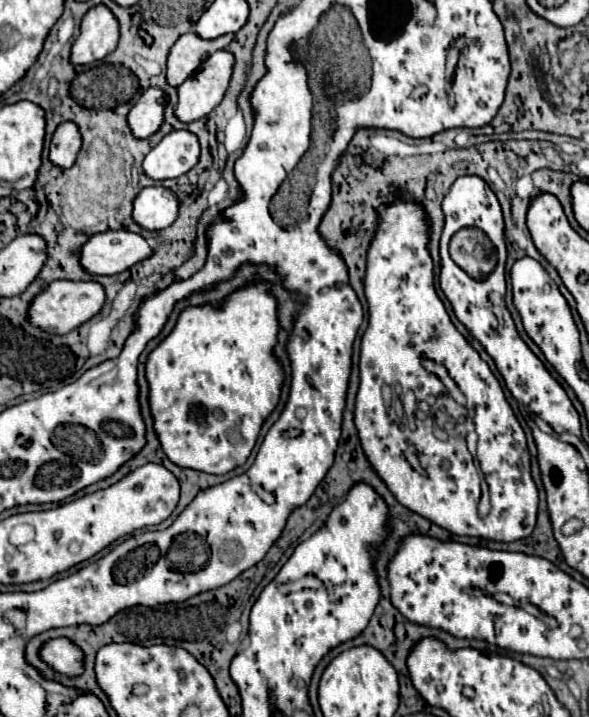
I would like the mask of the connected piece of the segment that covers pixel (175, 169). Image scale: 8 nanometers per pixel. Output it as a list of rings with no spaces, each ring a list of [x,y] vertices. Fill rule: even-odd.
[[[187,130],[169,132],[143,160],[143,172],[153,180],[177,178],[199,160],[197,136]]]

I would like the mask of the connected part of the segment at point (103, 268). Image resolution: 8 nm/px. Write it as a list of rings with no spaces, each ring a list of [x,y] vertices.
[[[99,232],[81,246],[79,264],[93,276],[113,276],[151,254],[149,244],[133,232]]]

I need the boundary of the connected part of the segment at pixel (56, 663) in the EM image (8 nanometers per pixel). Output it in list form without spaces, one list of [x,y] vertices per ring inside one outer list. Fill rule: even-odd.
[[[49,638],[39,648],[39,658],[61,676],[77,678],[85,670],[83,650],[69,638]]]

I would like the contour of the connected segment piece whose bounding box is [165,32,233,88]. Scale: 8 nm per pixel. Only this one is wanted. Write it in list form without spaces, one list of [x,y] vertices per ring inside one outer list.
[[[193,32],[183,34],[169,50],[167,74],[165,74],[167,84],[175,86],[175,88],[181,86],[185,82],[185,78],[189,78],[205,58],[209,58],[213,52],[225,48],[231,40],[233,40],[233,34],[225,34],[215,40],[201,40]]]

